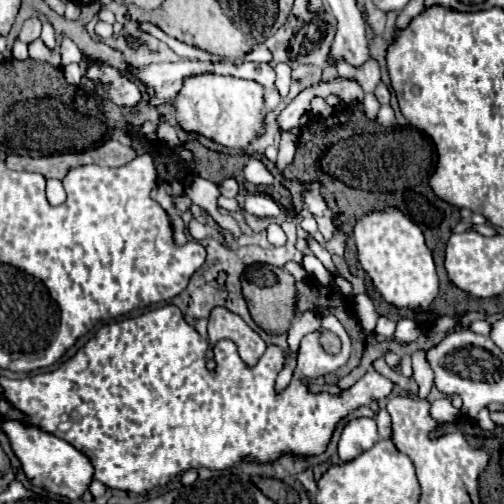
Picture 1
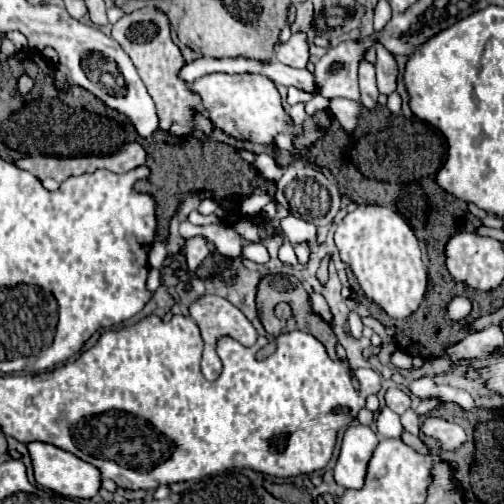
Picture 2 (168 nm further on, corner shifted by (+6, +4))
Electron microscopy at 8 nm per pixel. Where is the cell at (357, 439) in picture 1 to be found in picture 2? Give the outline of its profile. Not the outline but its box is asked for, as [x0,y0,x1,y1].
[334,426,378,488]

